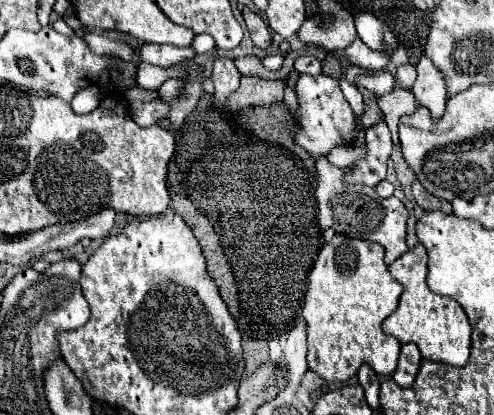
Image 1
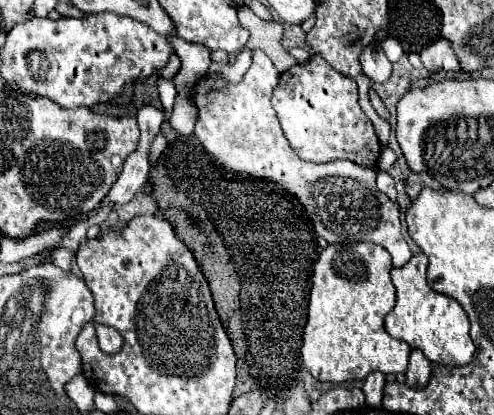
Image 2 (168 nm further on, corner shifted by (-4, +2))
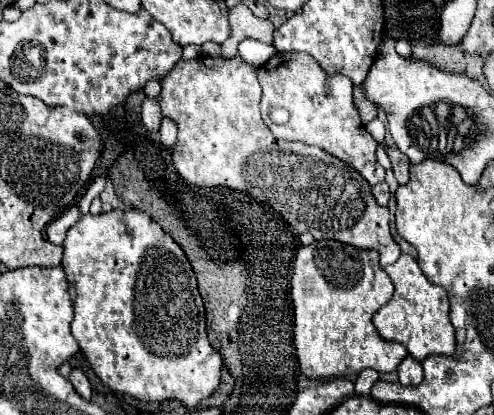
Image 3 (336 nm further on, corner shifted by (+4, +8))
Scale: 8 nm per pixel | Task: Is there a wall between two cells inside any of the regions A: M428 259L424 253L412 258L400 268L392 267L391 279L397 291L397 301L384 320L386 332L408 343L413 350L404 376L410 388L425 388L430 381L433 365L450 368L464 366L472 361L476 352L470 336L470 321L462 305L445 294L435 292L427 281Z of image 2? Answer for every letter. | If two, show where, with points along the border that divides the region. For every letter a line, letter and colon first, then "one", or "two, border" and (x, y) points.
A: two, border (413, 349), (418, 349), (433, 364)

